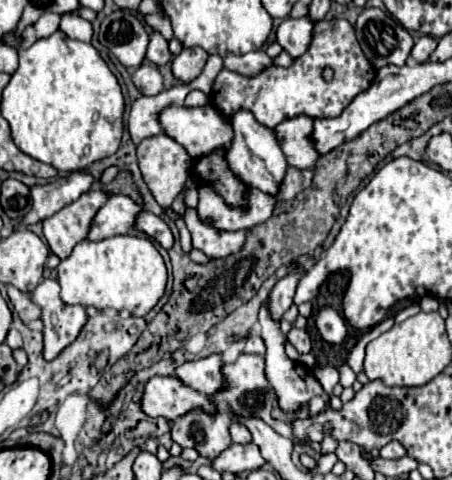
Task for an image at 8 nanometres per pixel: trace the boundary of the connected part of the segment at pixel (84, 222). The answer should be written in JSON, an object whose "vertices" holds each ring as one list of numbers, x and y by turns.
{"vertices":[[92,188,84,192,76,202,64,206,60,212,42,222,48,246,60,260,68,258,72,248,86,238,92,218,104,206,106,200,106,190]]}

